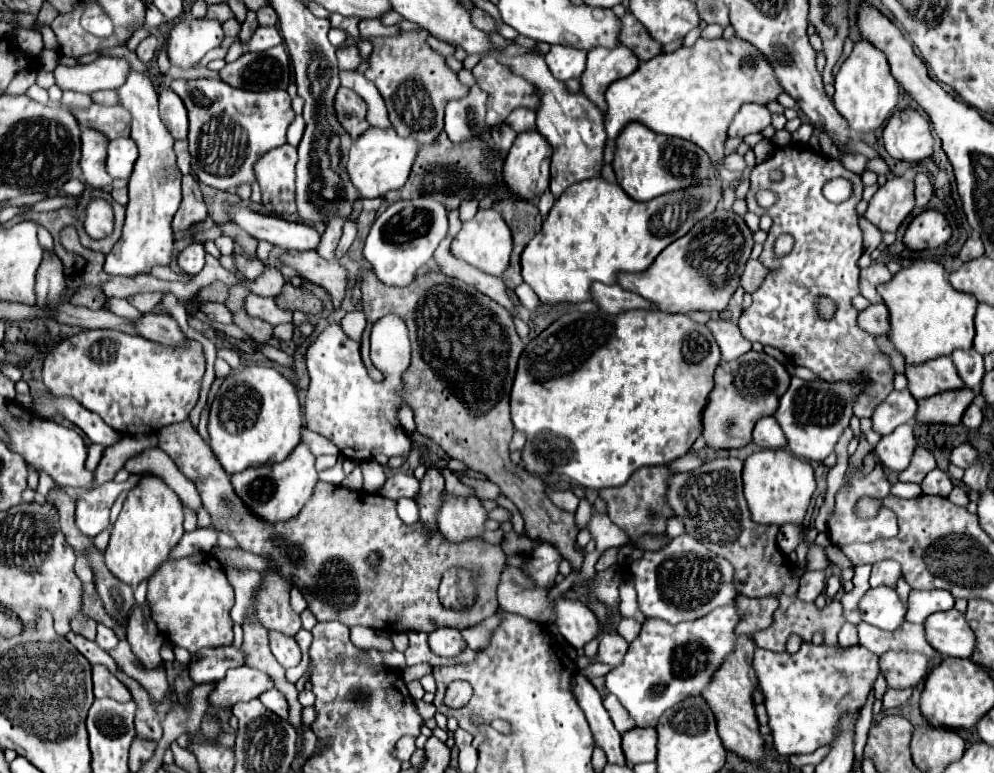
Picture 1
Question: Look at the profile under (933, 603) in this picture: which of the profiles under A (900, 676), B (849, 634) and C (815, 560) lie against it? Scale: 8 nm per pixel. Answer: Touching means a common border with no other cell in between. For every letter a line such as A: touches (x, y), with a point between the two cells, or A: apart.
A: apart
B: apart
C: apart

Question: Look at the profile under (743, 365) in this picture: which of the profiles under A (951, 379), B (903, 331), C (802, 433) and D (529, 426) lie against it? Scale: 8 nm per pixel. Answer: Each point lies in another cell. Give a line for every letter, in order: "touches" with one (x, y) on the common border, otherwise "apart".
A: apart
B: apart
C: touches (782, 394)
D: touches (708, 396)

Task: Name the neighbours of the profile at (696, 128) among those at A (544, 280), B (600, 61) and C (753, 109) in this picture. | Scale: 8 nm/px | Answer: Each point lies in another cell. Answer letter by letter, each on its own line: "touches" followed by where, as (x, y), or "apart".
A: touches (718, 177)
B: touches (613, 82)
C: touches (739, 109)

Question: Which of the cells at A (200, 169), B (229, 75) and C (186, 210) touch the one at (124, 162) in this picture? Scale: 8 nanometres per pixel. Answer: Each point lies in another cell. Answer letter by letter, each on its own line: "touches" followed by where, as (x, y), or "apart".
A: apart
B: apart
C: apart

